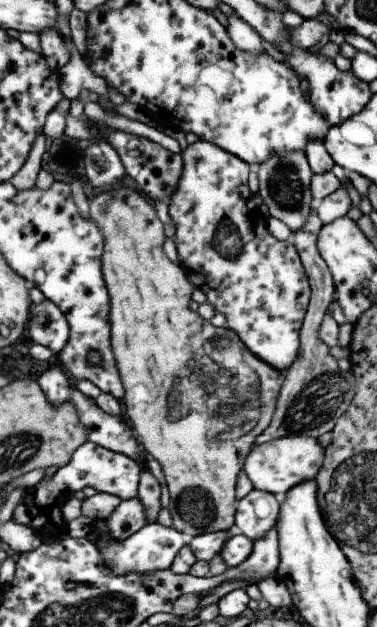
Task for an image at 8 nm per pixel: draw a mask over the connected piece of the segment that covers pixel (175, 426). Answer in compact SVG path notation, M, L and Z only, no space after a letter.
M115 186L114 189L107 190L107 192L101 192L100 194L94 192L94 195L90 197L87 203L87 208L90 211L89 218L100 228L104 238L104 249L101 257L102 277L110 298L110 345L124 386L123 412L125 419L131 420L131 424L133 424L133 428L137 432L137 438L141 440L142 449L145 450L147 456L151 456L159 462L165 473L167 490L169 490L170 494L168 509L172 516L172 526L191 538L205 533L234 530L234 514L237 502L235 494L236 480L254 446L255 439L272 421L283 373L257 358L232 330L227 327L215 327L211 324L211 321L201 318L197 311L188 308L194 286L189 282L183 268L165 255L163 251L163 242L166 238L164 224L159 220L157 211L153 205L149 204L147 197L143 193L137 192L137 190L129 186L121 186L121 188Z

